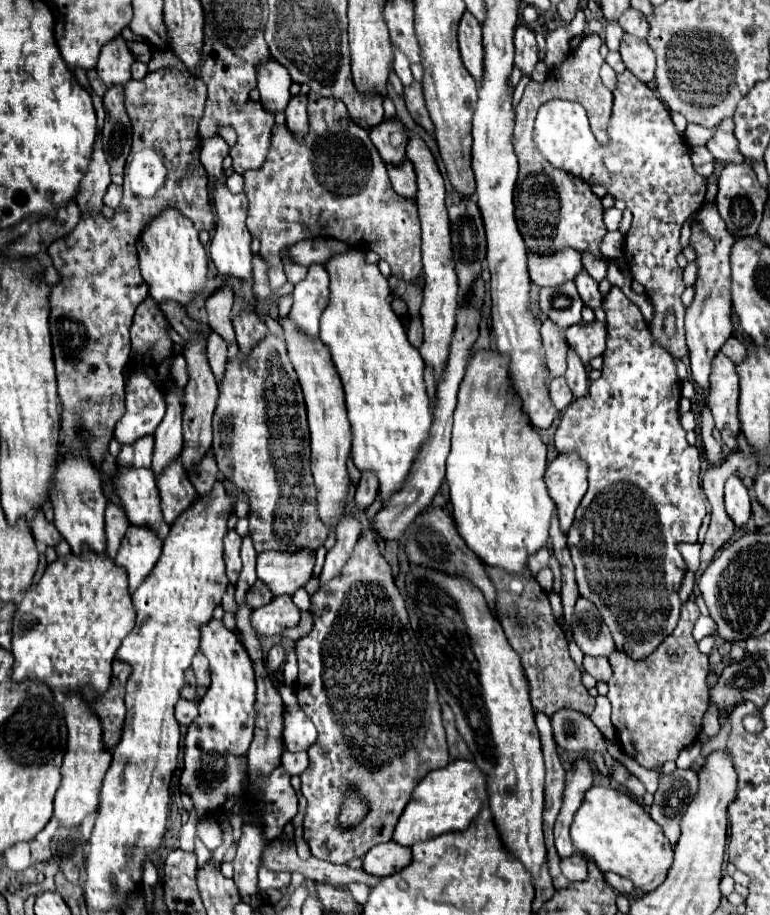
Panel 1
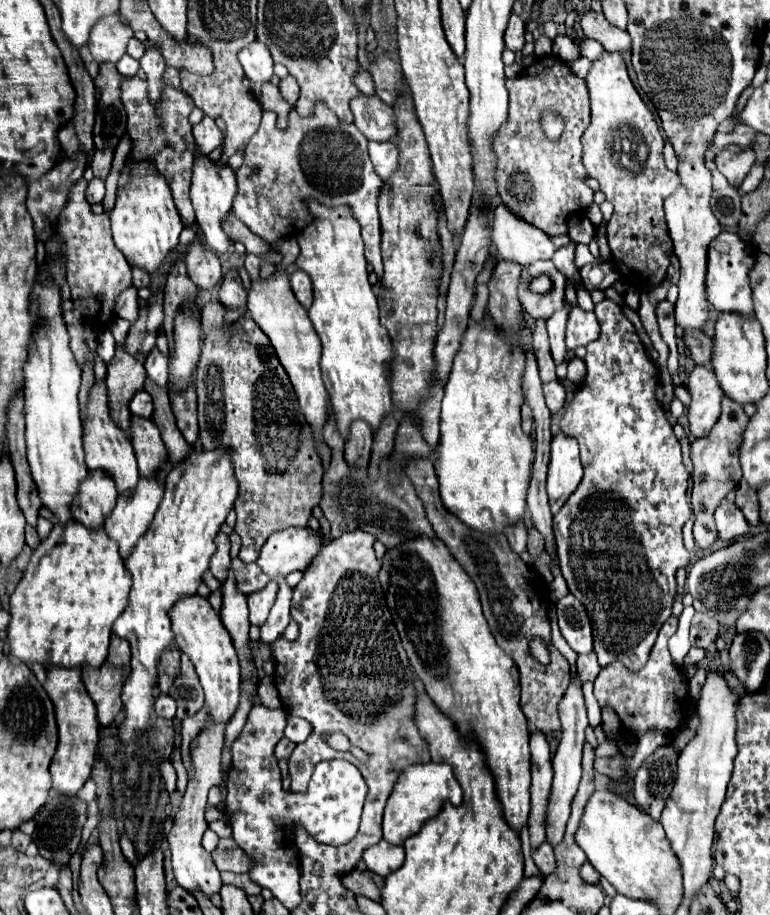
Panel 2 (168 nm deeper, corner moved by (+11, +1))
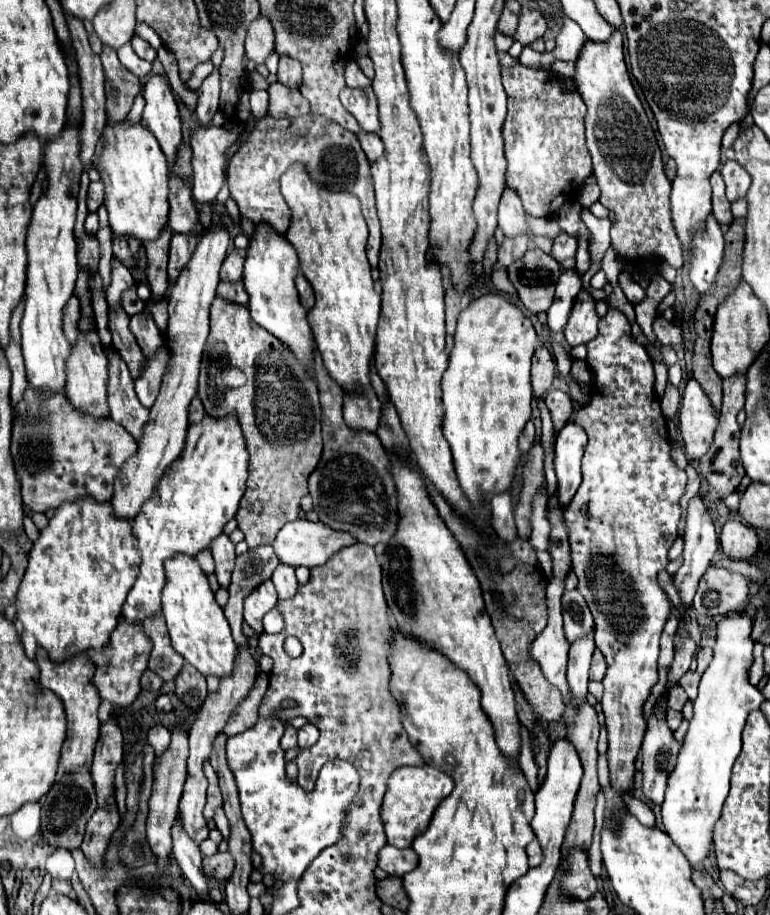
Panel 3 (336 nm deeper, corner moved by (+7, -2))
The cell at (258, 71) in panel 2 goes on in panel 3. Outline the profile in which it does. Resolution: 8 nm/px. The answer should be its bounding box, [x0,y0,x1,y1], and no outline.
[246,15,274,67]

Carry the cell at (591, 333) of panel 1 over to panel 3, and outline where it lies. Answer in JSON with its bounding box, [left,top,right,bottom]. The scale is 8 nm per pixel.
[564,291,598,347]

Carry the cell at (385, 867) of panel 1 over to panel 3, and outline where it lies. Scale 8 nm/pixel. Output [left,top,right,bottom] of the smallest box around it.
[378,845,418,877]

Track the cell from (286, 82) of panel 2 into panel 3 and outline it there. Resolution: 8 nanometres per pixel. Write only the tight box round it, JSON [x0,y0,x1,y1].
[278,57,302,89]

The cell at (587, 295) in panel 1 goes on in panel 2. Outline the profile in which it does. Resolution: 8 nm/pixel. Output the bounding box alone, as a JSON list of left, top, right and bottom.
[552,244,580,284]

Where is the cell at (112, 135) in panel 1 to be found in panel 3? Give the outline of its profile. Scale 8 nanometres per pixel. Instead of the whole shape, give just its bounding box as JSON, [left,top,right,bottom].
[100,47,142,123]

